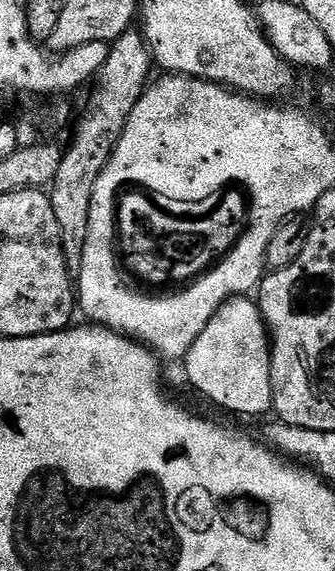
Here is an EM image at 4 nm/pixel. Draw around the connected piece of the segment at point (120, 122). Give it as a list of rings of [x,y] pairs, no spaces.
[[[142,33],[122,34],[110,43],[110,47],[107,63],[94,79],[95,91],[92,92],[79,123],[78,118],[74,123],[75,135],[72,136],[71,143],[66,143],[61,168],[57,168],[55,181],[49,187],[53,213],[57,215],[57,224],[61,228],[63,251],[68,263],[71,264],[83,261],[85,240],[89,236],[89,212],[93,204],[93,188],[97,188],[97,180],[107,166],[112,152],[117,148],[125,124],[152,77],[151,47],[147,45]]]

